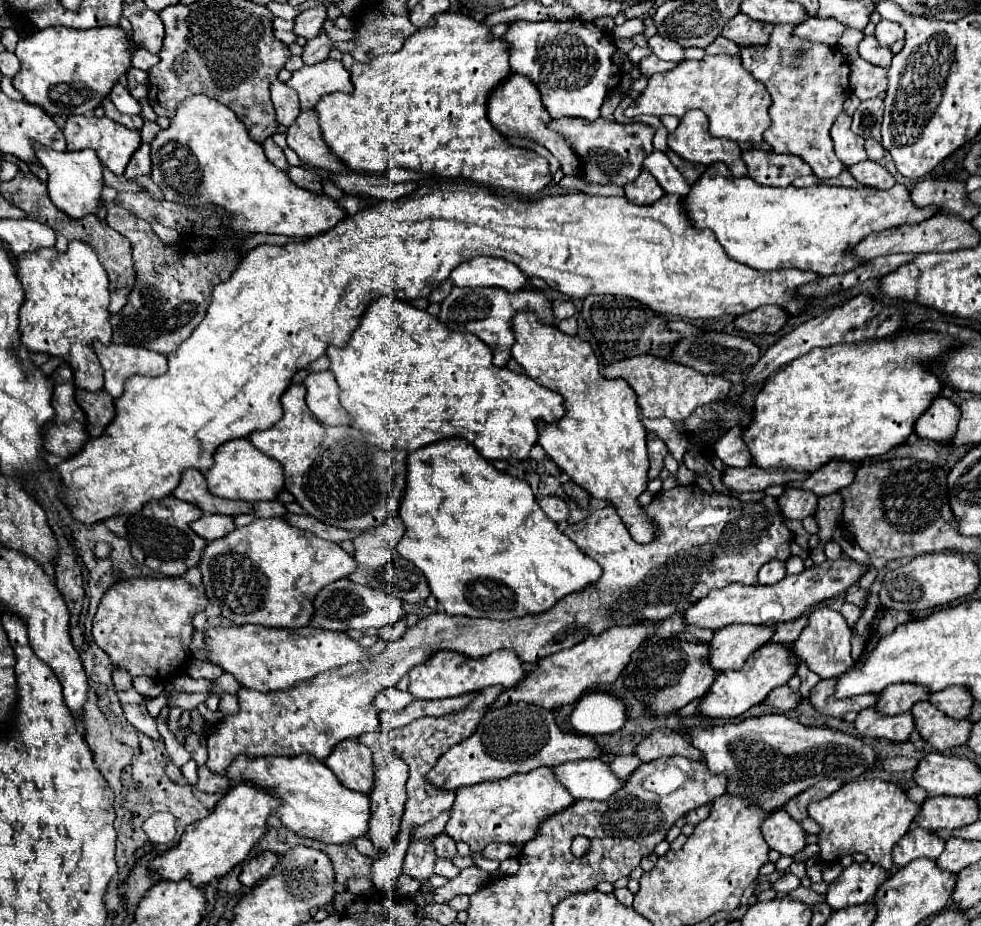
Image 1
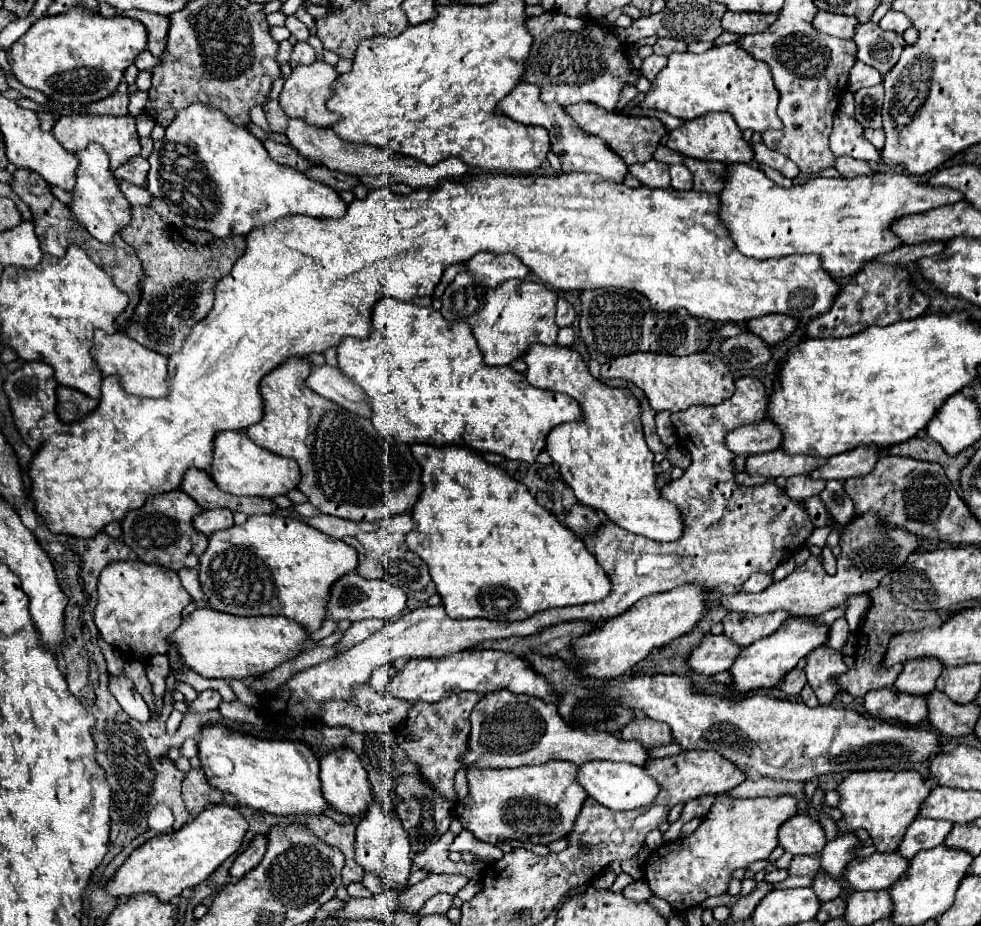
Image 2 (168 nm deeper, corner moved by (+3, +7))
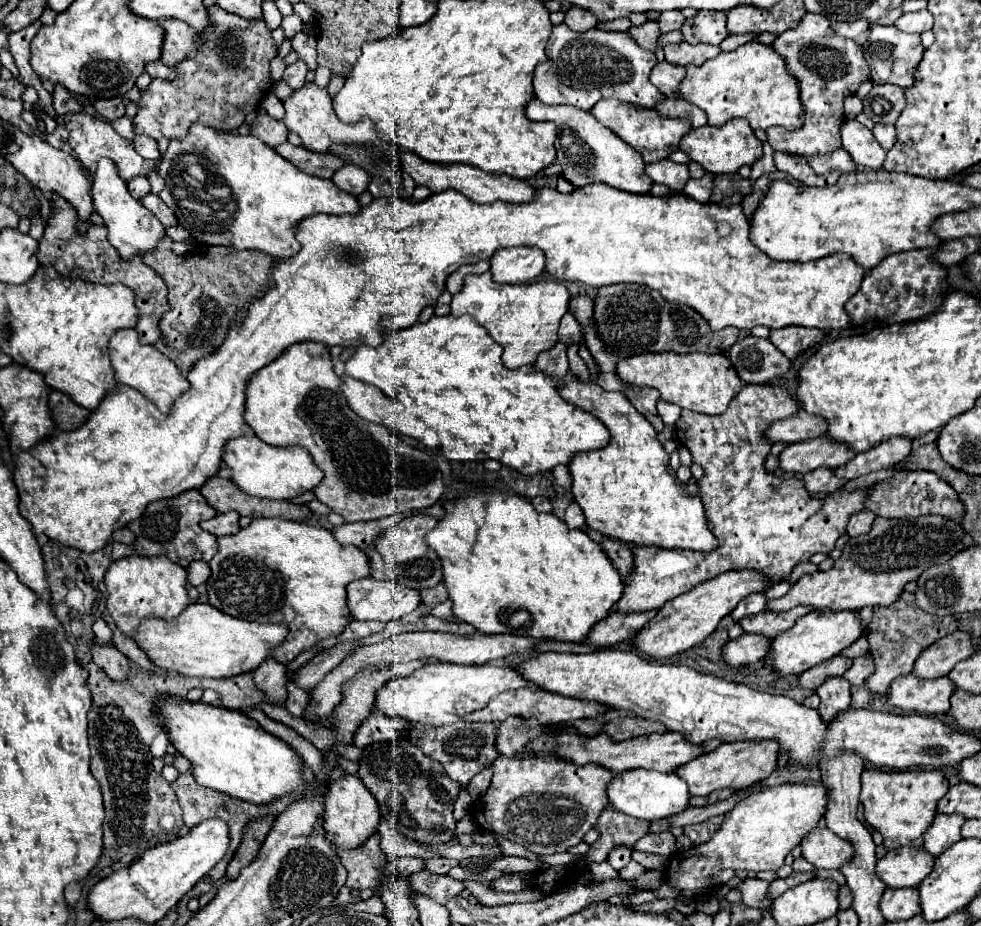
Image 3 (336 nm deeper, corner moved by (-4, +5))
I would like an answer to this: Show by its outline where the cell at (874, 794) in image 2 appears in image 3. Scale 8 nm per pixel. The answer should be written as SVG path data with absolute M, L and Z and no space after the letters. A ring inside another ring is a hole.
M867 768L861 774L861 804L865 806L865 820L883 836L883 846L887 850L895 850L899 846L921 846L925 830L933 824L937 814L937 802L949 790L947 778L941 770L881 770Z

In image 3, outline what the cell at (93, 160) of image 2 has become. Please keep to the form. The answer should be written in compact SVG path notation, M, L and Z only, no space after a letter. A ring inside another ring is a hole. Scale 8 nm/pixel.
M99 160L97 172L93 174L91 198L95 212L105 220L111 246L119 252L119 256L123 256L123 260L133 260L133 256L155 252L157 244L165 238L165 226L139 200L129 194L127 184L119 178L113 160Z

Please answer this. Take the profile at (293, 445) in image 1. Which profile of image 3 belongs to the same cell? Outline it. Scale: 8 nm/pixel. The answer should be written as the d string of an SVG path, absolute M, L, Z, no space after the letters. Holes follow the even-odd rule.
M307 340L289 346L279 358L255 372L245 388L245 422L255 434L271 446L303 446L313 456L315 464L325 472L321 484L313 490L317 500L333 508L347 522L385 518L397 512L423 510L443 498L443 474L437 462L423 450L401 442L385 424L375 424L359 418L347 404L341 392L341 376L335 374L329 350L325 344Z

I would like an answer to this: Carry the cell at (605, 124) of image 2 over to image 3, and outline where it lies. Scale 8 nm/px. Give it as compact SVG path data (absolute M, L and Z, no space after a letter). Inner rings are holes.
M599 100L591 114L609 130L613 130L619 138L623 138L629 146L641 152L643 160L647 164L659 162L663 158L669 158L669 154L679 150L679 140L691 130L691 122L685 118L665 118L657 110L639 108L635 104L623 104L619 100Z

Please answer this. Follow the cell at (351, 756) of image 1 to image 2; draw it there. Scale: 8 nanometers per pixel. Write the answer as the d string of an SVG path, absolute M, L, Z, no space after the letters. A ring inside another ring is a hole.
M342 746L342 748L332 750L330 754L324 754L320 758L320 780L322 780L324 798L332 802L332 808L336 812L360 818L360 814L364 814L364 810L372 802L372 786L368 780L368 772L364 770L362 760L358 758L358 754L354 754L352 748Z

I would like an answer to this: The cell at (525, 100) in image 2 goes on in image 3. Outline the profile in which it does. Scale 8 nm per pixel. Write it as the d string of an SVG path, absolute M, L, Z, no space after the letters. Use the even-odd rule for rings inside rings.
M533 98L527 104L527 118L557 122L557 164L561 166L561 176L575 188L603 182L611 188L631 194L649 194L653 180L645 174L645 162L639 152L623 142L615 132L605 128L591 112L583 112L575 106L547 106L541 100Z

